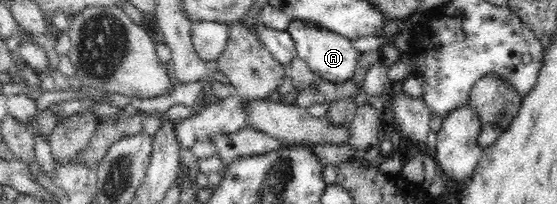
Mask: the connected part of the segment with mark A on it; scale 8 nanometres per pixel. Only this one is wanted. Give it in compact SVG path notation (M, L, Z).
M293 20L287 29L287 33L295 43L297 56L304 59L307 67L318 77L335 84L342 84L351 79L360 55L355 50L353 41L349 40L348 37L323 29L313 21L303 20Z

